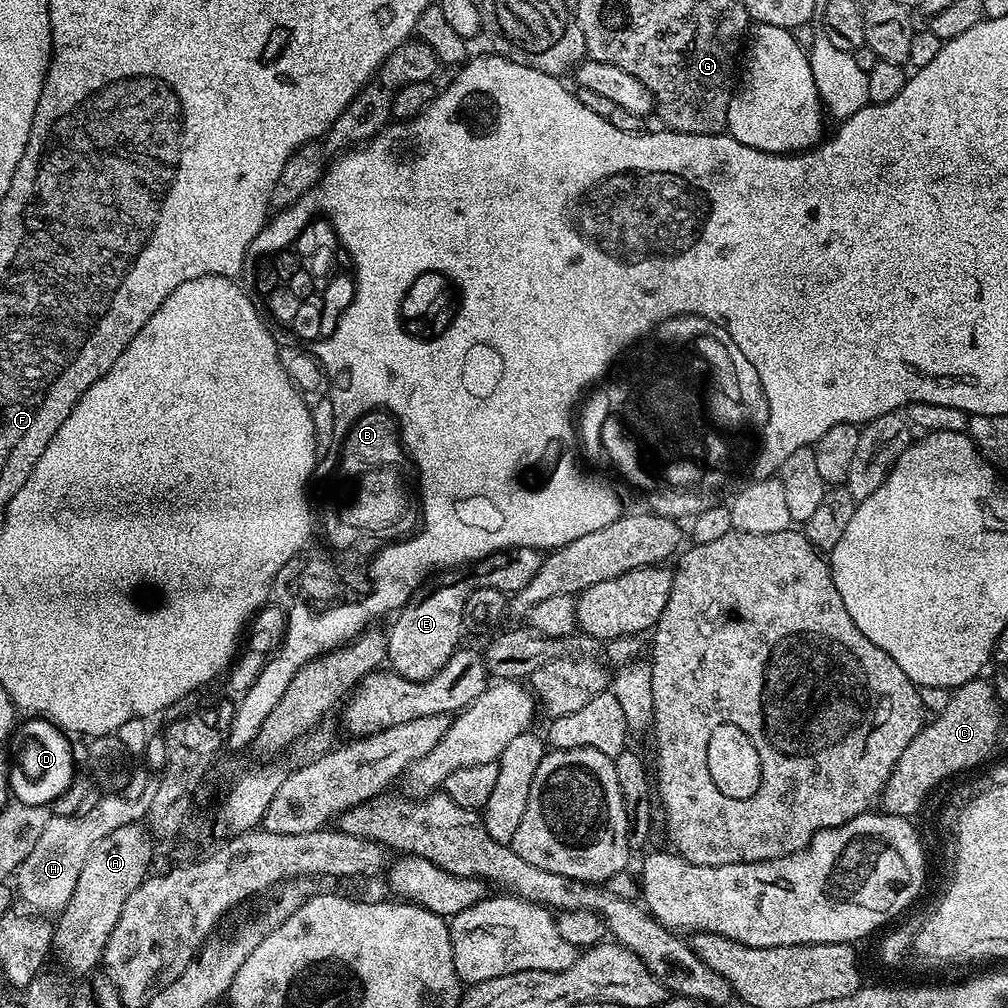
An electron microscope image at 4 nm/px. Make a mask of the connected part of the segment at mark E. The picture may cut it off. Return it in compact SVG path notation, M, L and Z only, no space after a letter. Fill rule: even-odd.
M508 548L505 552L501 552L495 556L487 556L484 560L477 560L475 564L471 565L470 570L461 571L459 574L461 576L456 576L453 580L444 580L441 584L436 584L431 588L431 586L425 587L423 591L419 593L415 598L408 601L403 608L400 609L398 615L395 617L396 620L392 624L392 629L387 629L386 635L388 637L388 658L387 663L390 665L391 671L397 672L400 676L403 676L405 680L428 680L434 674L438 674L438 670L442 670L442 666L446 666L446 662L451 656L456 653L456 649L461 647L462 640L460 640L460 631L465 631L466 625L464 622L464 611L466 610L466 598L470 598L470 594L475 590L475 588L497 588L502 590L506 594L515 594L521 592L522 589L528 585L530 578L534 578L534 574L538 574L538 569L542 566L544 561L545 553L540 550L525 550L522 548Z

